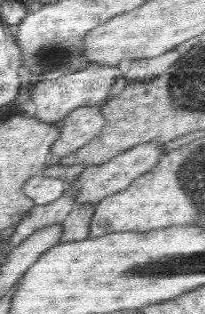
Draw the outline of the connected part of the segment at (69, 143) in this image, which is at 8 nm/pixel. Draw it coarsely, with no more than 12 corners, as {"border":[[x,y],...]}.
{"border":[[98,105],[79,106],[59,124],[52,161],[93,140],[106,121]]}

